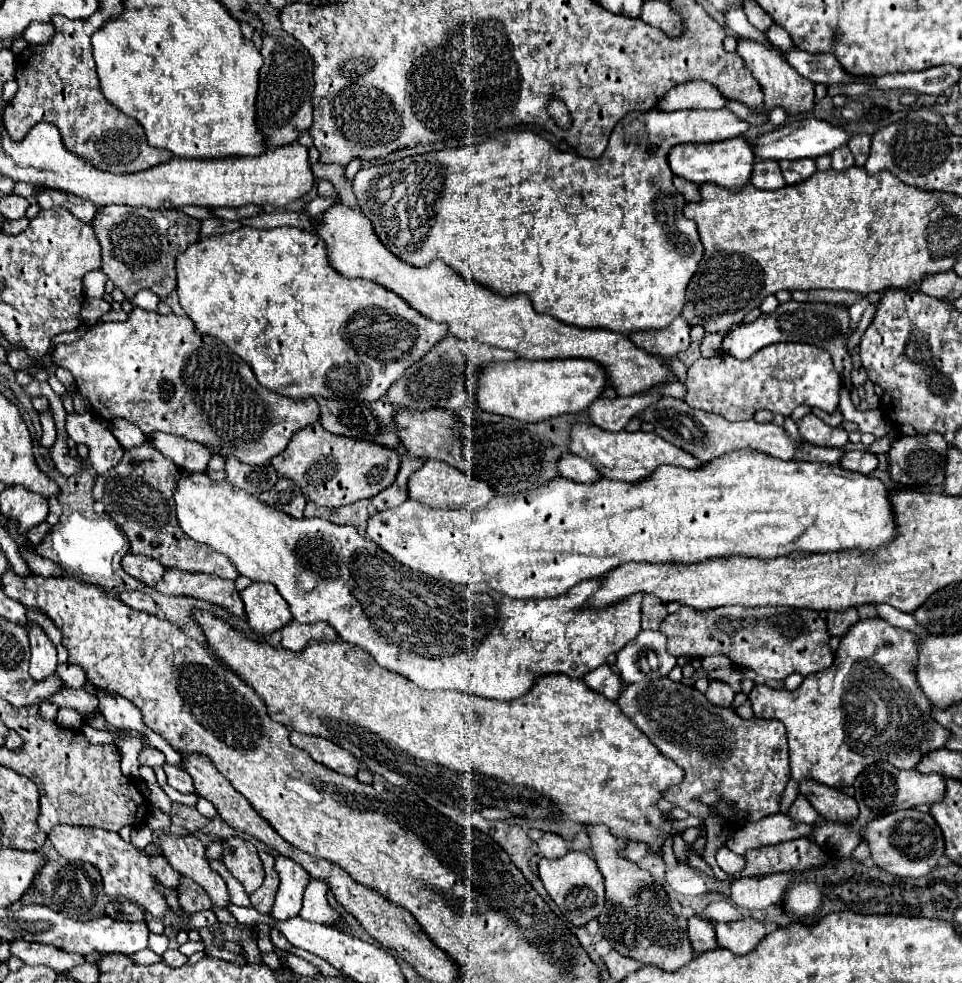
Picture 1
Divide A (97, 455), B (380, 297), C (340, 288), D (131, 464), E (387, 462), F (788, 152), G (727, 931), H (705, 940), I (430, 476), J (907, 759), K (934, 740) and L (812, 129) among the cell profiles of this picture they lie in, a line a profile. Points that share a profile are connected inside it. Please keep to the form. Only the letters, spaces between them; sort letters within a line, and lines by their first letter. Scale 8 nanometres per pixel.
A
B C
D
E
F L
G
H
I
J K

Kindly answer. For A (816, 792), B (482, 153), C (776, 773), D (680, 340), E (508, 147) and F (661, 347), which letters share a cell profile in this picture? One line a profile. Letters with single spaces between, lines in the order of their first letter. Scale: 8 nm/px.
A
B E
C
D F

